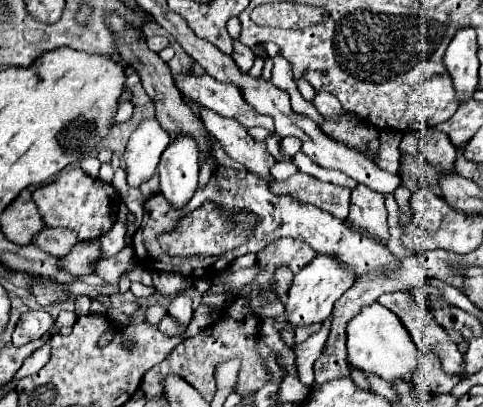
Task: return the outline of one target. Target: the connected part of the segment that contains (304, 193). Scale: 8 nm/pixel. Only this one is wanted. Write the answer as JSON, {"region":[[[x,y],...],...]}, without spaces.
{"region":[[[295,173],[287,181],[277,181],[271,185],[271,191],[277,195],[293,195],[303,203],[317,205],[323,211],[329,211],[337,219],[345,219],[349,215],[349,195],[347,187],[319,181],[307,173]]]}

